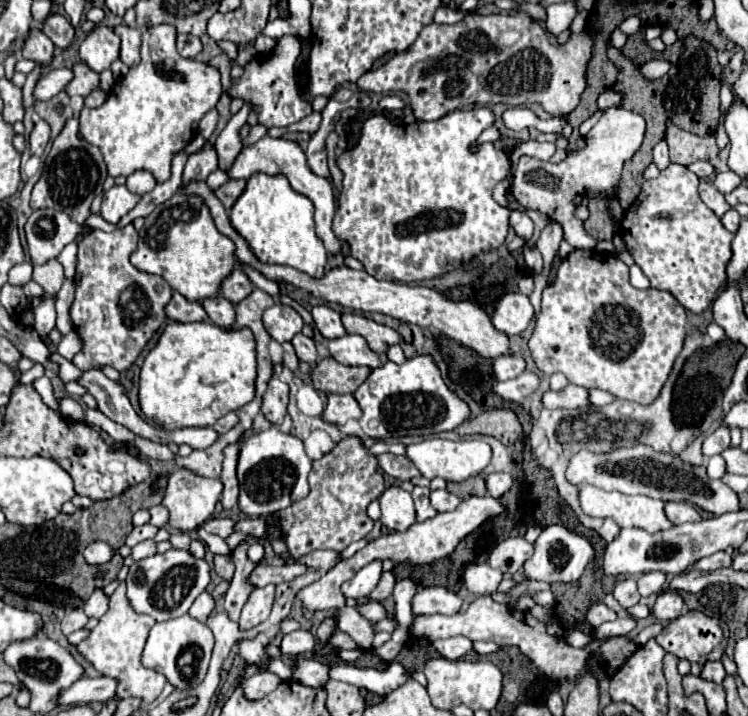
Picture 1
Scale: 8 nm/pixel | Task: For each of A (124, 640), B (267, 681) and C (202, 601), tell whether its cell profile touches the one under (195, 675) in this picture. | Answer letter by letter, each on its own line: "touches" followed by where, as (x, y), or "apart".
A: touches (141, 654)
B: apart
C: touches (195, 618)

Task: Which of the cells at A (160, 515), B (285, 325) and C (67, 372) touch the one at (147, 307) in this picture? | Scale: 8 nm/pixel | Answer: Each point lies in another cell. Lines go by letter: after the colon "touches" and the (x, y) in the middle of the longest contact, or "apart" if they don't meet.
A: apart
B: apart
C: touches (76, 365)

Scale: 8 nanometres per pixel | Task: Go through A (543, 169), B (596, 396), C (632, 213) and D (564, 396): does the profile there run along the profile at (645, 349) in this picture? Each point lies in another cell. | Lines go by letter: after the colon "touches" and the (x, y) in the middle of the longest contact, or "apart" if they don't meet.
A: touches (584, 249)
B: touches (605, 391)
C: touches (671, 295)
D: touches (579, 385)

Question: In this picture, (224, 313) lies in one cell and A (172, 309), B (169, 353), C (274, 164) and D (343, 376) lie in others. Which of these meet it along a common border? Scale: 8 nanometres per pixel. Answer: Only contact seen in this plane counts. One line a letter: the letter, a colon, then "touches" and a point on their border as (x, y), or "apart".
A: touches (205, 311)
B: touches (219, 325)
C: apart
D: apart

